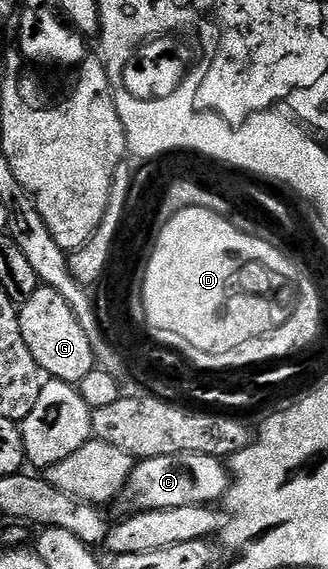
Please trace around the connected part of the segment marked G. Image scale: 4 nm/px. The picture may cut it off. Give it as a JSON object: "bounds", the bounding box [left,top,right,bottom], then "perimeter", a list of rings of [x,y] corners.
{"bounds":[19,287,95,385],"perimeter":[[[39,287],[31,299],[27,299],[19,309],[21,314],[21,330],[23,343],[27,343],[27,351],[39,363],[42,374],[54,381],[65,381],[68,385],[77,385],[95,367],[95,358],[91,339],[87,339],[87,331],[79,327],[79,319],[75,319],[75,311],[67,307],[67,299],[59,295],[59,291]]]}

